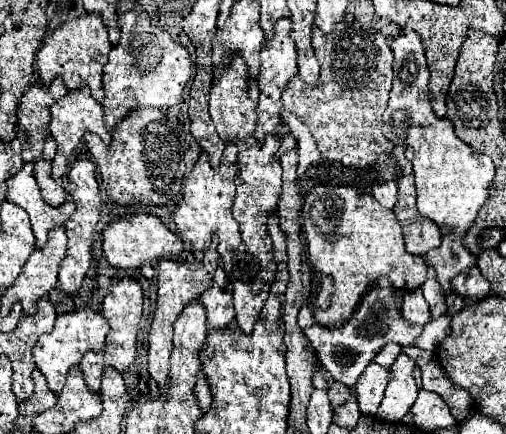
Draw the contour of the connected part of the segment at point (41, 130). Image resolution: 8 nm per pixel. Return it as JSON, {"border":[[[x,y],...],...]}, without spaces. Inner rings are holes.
{"border":[[[55,78],[51,84],[33,82],[23,94],[17,108],[17,118],[19,118],[21,130],[25,132],[25,142],[23,142],[25,162],[35,162],[41,156],[43,142],[49,136],[47,132],[49,108],[55,100],[63,98],[65,94],[67,94],[67,88],[61,78]]]}

